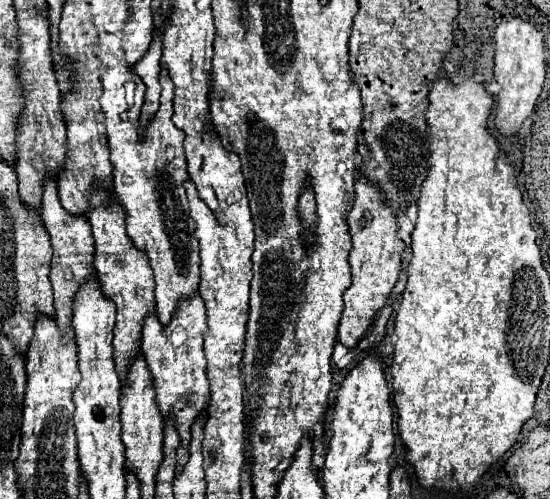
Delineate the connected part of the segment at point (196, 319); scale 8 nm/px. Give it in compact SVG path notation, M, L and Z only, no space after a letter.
M200 294L190 298L182 298L176 304L176 312L172 314L170 324L162 324L158 320L156 310L152 310L144 318L142 328L142 352L152 366L152 380L156 382L156 400L160 400L160 412L164 416L172 414L176 418L176 428L180 432L178 446L178 472L188 460L190 446L190 426L194 418L208 406L210 390L206 378L206 360L204 360L204 328L206 328L206 306Z

